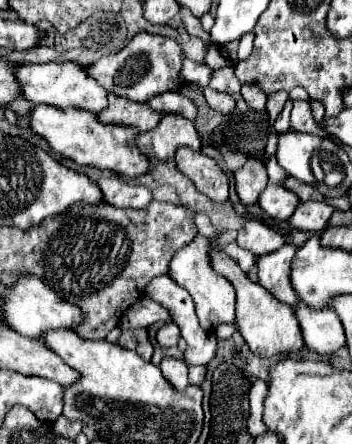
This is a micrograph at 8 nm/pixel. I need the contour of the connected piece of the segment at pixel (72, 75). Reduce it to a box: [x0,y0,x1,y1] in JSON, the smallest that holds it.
[16,63,106,113]

